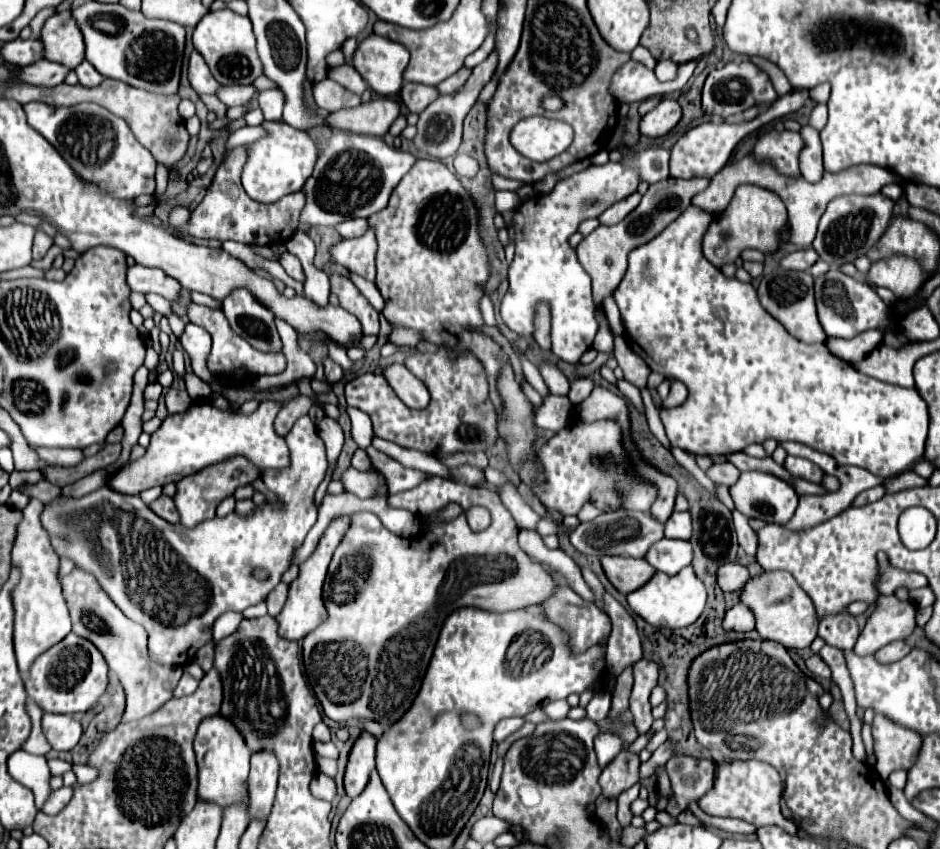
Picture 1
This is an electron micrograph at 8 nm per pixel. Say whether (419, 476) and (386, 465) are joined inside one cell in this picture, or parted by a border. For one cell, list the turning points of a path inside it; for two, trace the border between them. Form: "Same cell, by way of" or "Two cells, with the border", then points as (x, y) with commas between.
Same cell, by way of (404, 484)

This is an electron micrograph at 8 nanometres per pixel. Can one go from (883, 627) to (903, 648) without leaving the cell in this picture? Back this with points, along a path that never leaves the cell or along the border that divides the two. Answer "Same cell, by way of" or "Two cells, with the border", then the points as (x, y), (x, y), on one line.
Two cells, with the border (874, 656), (874, 654), (877, 651), (879, 651), (879, 649), (885, 647), (885, 645), (893, 643), (893, 641), (906, 640)

